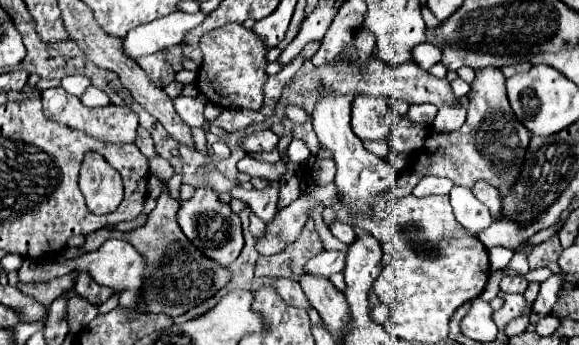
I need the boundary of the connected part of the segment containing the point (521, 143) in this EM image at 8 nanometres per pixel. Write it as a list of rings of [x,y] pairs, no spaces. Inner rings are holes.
[[[478,68],[476,78],[472,82],[472,90],[468,94],[470,106],[466,122],[456,132],[446,134],[430,134],[426,146],[416,154],[414,166],[398,174],[398,180],[392,186],[396,196],[406,196],[424,176],[444,176],[450,178],[454,184],[472,188],[474,182],[486,180],[496,186],[500,192],[506,192],[510,184],[518,178],[518,168],[522,168],[524,152],[530,142],[530,132],[518,122],[514,116],[508,98],[506,98],[506,78],[498,68]]]

